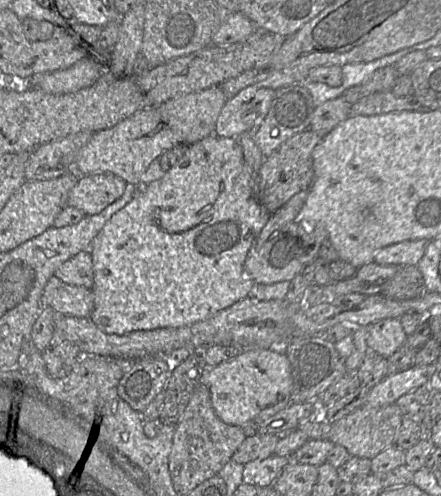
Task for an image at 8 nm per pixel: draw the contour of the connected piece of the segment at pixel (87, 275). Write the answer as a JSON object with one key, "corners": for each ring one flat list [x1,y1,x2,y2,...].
{"corners":[[84,250,61,264,54,276,62,282,74,286,92,289,94,284,94,270,89,250]]}

